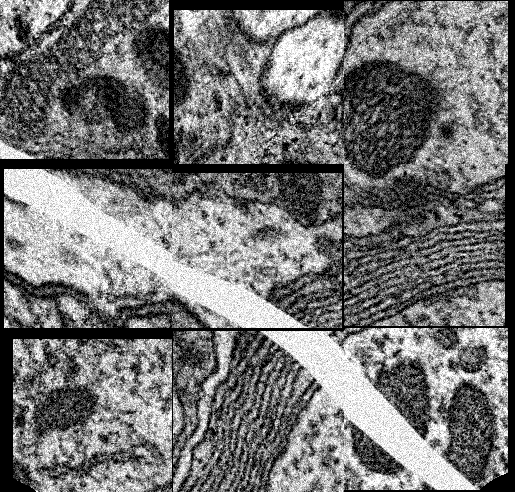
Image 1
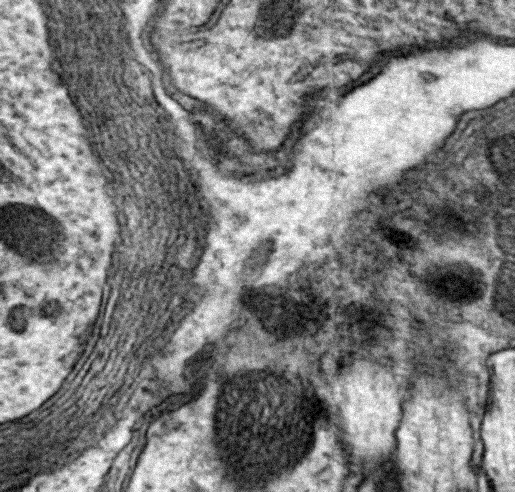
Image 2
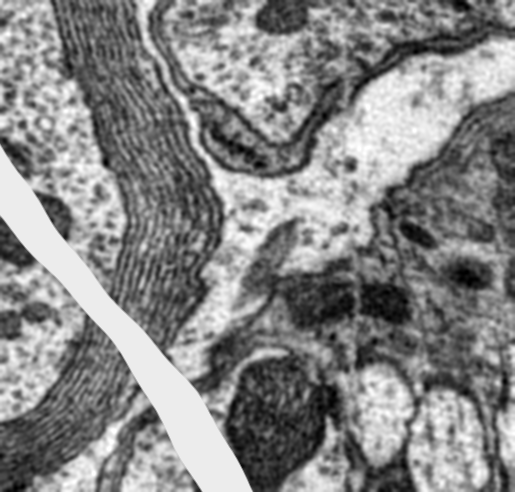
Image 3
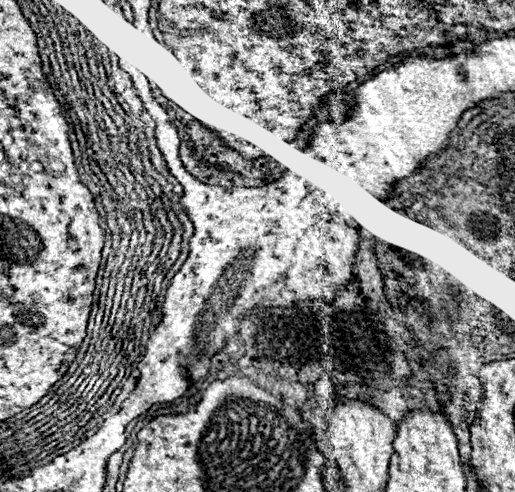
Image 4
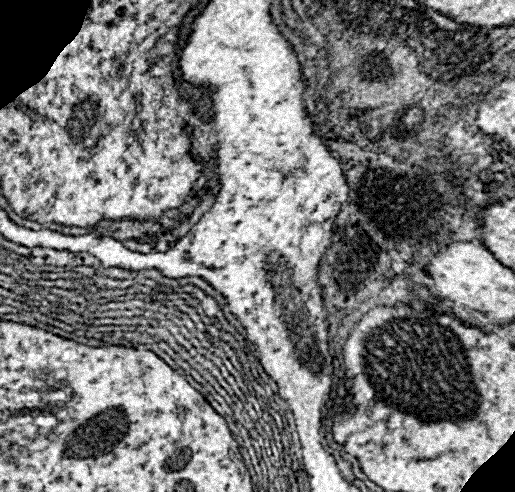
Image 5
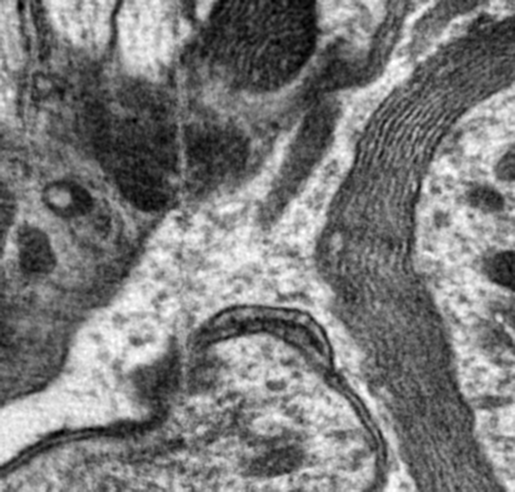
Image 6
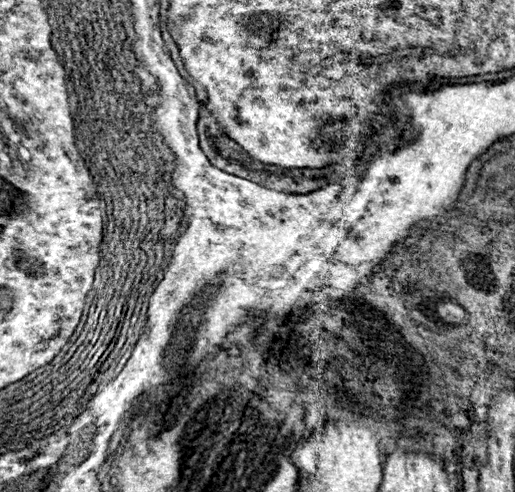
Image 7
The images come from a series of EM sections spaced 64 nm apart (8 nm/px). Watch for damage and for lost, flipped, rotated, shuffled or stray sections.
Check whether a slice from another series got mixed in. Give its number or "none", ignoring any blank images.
none

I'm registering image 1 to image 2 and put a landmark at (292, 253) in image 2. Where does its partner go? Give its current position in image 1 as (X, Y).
(245, 214)

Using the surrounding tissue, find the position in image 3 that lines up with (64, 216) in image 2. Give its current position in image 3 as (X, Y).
(80, 206)

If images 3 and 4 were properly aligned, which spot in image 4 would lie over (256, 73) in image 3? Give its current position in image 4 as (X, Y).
(252, 74)

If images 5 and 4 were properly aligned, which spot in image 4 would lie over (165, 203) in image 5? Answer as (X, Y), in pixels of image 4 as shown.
(239, 149)

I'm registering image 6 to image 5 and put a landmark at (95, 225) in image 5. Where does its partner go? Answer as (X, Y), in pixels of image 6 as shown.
(335, 386)

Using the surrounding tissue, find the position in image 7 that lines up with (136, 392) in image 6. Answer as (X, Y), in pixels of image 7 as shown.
(402, 124)

